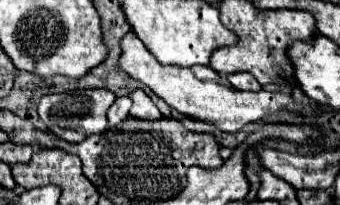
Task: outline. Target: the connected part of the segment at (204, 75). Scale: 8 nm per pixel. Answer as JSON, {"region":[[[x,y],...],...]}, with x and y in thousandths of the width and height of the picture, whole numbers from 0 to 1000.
{"region":[[[391,156],[368,166],[350,195],[350,224],[356,224],[350,332],[362,351],[374,351],[385,380],[421,400],[426,420],[438,420],[468,478],[479,478],[521,546],[532,546],[544,566],[562,566],[562,576],[638,595],[644,624],[662,634],[662,644],[697,644],[721,605],[732,605],[744,585],[768,585],[785,556],[803,556],[826,527],[868,537],[868,546],[885,546],[885,556],[921,556],[915,527],[868,507],[850,459],[779,449],[779,439],[762,439],[762,449],[691,439],[674,410],[668,371],[632,351],[621,322],[568,322],[568,332],[479,322],[479,312],[468,312],[468,293],[438,254],[438,234],[426,234],[426,215]]]}

